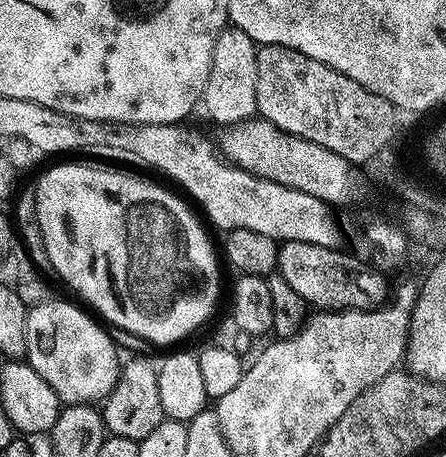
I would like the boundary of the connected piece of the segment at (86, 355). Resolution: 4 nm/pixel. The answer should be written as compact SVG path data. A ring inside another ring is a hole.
M51 299L43 305L33 306L26 314L25 360L34 368L36 375L40 375L44 383L48 383L59 402L66 405L94 405L101 402L114 390L120 372L118 349L114 346L113 339L101 329L103 326L85 308L82 309L77 309L70 301Z

